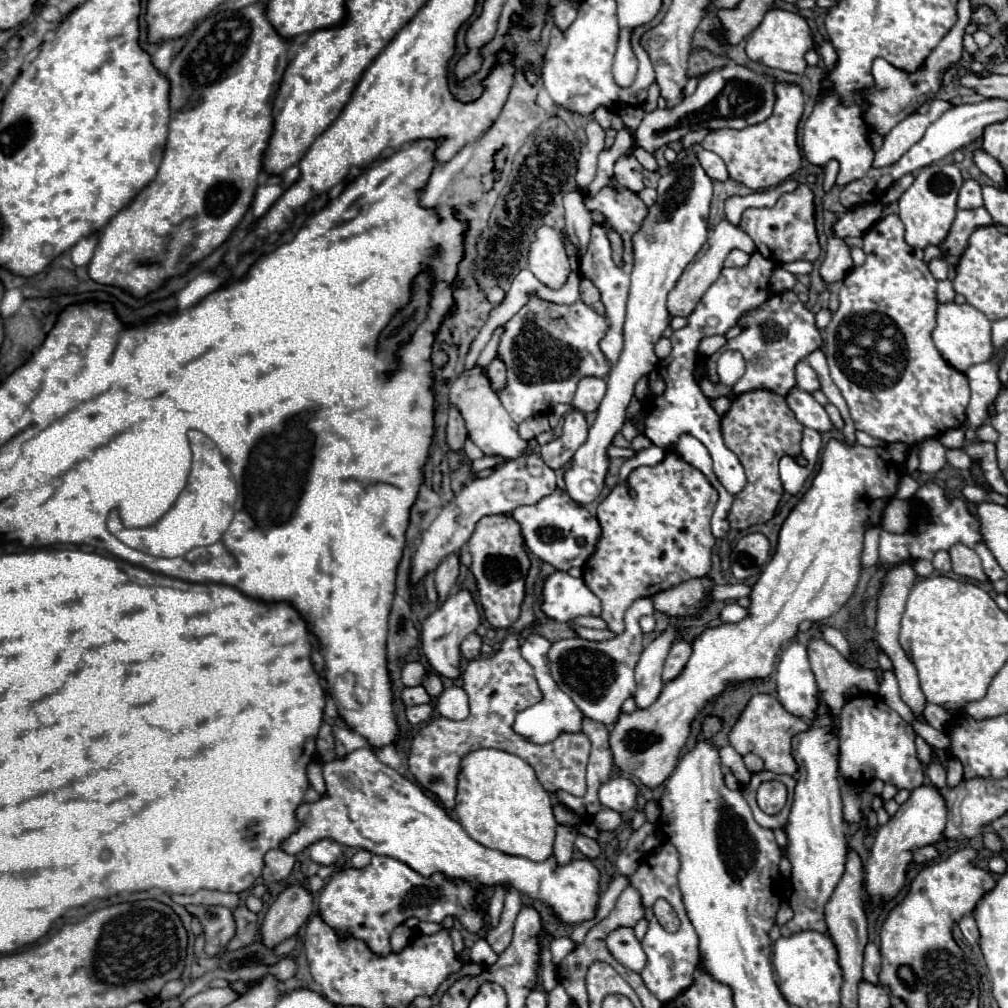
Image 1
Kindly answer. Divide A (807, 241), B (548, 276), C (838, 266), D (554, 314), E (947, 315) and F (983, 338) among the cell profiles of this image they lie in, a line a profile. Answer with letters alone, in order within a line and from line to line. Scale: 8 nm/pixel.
A
B
C
D
E F

